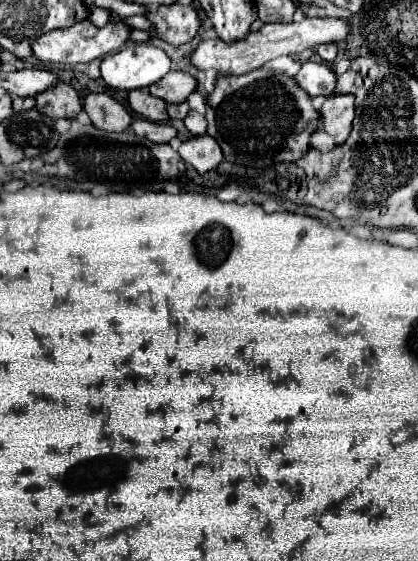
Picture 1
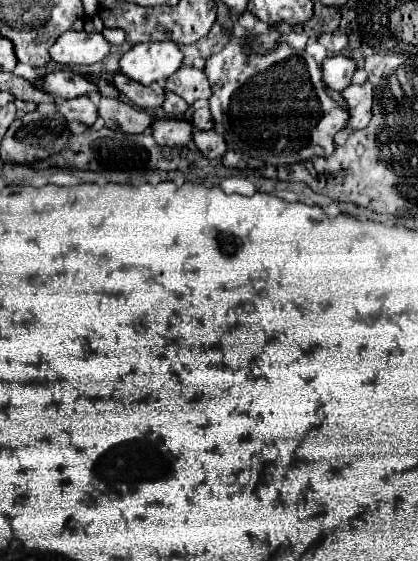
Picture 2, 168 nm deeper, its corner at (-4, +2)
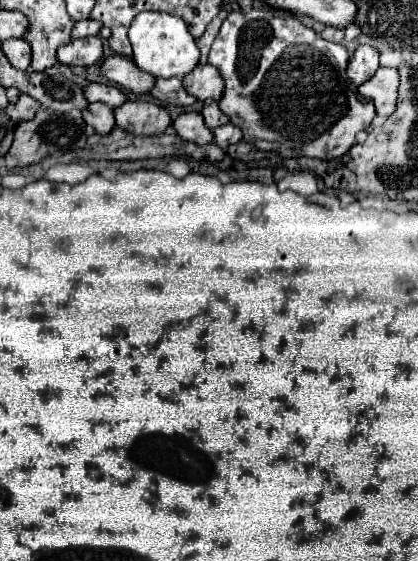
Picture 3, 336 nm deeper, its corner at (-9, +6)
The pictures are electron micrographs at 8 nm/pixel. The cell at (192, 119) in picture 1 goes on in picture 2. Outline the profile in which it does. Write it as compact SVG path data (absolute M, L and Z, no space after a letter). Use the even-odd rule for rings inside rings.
M207 107L195 111L193 125L195 125L195 129L213 129L213 117L211 117L211 113L209 113Z

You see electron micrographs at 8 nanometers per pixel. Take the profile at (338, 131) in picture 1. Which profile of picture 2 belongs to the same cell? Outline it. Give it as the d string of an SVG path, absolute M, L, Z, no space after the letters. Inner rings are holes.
M361 83L361 85L349 85L343 91L343 97L349 105L349 127L351 129L363 129L371 121L371 109L373 109L373 85Z

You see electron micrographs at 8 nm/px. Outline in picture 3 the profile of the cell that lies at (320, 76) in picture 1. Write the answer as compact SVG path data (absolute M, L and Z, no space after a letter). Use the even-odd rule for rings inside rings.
M360 45L360 47L356 47L356 51L352 53L352 57L348 61L346 77L354 85L362 85L376 73L376 69L378 69L378 51L370 45Z

